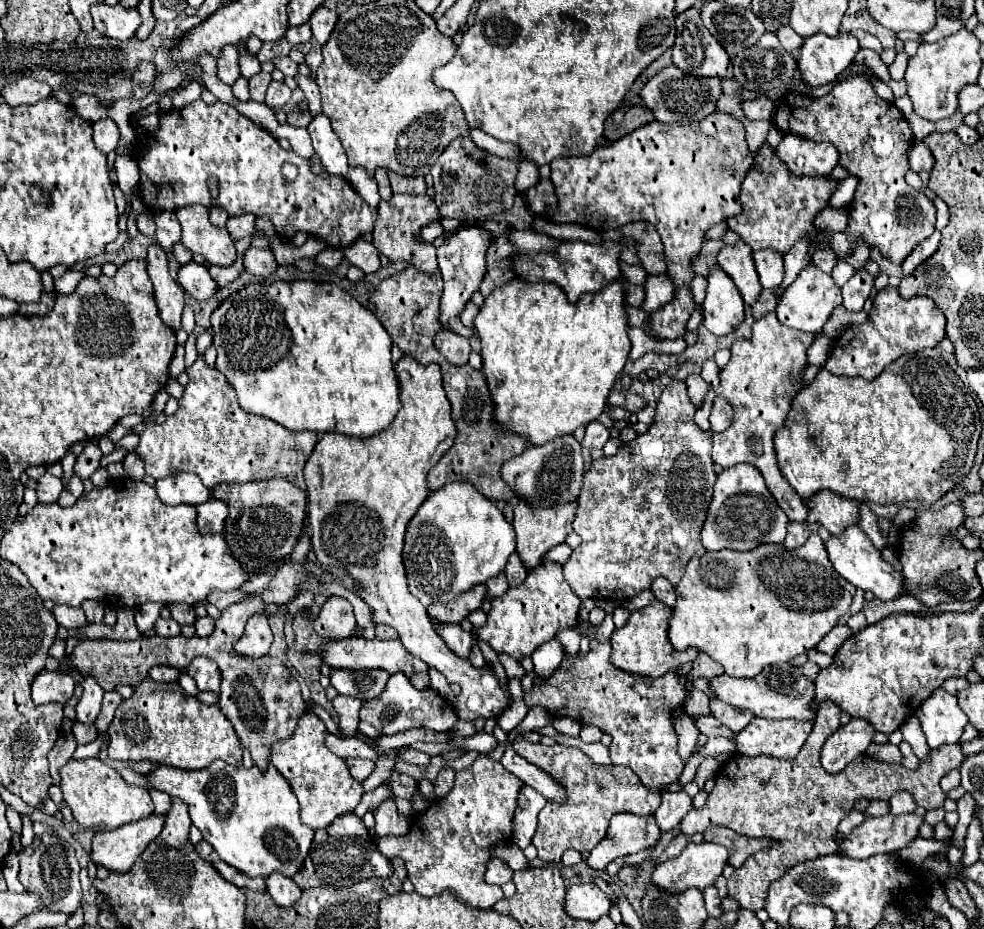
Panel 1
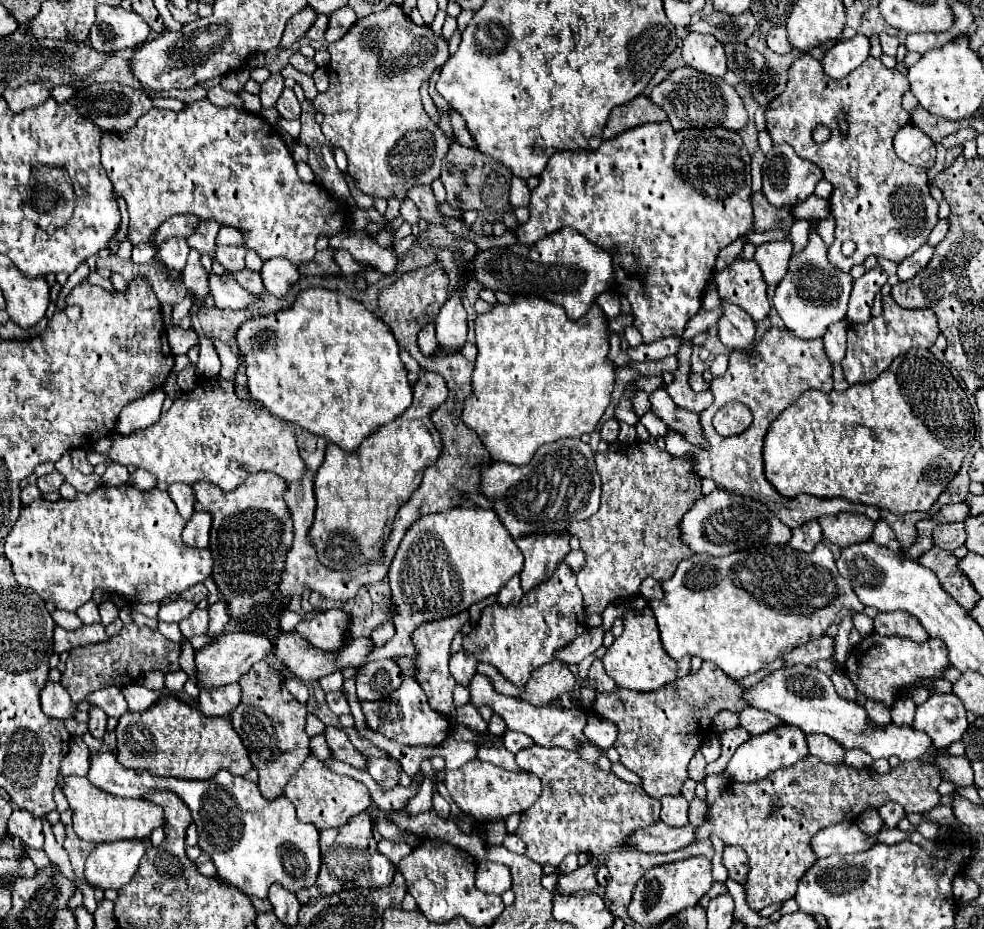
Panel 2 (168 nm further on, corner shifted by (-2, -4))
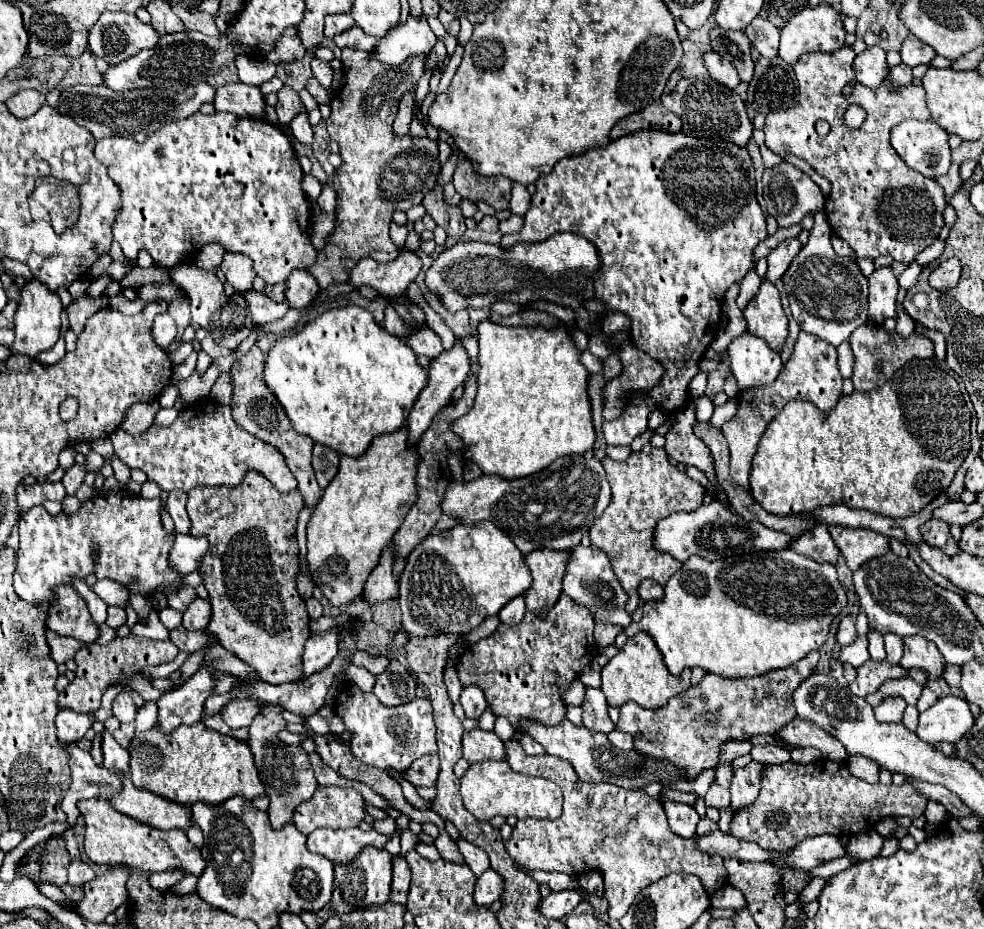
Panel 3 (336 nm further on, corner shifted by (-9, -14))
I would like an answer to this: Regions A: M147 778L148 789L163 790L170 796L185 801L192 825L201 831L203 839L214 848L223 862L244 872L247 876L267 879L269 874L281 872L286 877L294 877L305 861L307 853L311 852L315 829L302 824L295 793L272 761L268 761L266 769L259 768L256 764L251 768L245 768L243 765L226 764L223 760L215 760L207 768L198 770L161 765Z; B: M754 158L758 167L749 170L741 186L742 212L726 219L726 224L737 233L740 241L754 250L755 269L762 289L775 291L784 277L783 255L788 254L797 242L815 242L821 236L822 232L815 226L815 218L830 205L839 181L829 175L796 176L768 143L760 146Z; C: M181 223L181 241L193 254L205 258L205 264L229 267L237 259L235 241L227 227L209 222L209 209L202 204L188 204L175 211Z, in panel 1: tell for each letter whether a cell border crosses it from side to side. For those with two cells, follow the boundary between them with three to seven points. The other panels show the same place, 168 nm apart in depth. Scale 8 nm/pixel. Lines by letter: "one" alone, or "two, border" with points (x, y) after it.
A: one
B: two, border (754, 251), (756, 249), (769, 248), (782, 255)
C: one

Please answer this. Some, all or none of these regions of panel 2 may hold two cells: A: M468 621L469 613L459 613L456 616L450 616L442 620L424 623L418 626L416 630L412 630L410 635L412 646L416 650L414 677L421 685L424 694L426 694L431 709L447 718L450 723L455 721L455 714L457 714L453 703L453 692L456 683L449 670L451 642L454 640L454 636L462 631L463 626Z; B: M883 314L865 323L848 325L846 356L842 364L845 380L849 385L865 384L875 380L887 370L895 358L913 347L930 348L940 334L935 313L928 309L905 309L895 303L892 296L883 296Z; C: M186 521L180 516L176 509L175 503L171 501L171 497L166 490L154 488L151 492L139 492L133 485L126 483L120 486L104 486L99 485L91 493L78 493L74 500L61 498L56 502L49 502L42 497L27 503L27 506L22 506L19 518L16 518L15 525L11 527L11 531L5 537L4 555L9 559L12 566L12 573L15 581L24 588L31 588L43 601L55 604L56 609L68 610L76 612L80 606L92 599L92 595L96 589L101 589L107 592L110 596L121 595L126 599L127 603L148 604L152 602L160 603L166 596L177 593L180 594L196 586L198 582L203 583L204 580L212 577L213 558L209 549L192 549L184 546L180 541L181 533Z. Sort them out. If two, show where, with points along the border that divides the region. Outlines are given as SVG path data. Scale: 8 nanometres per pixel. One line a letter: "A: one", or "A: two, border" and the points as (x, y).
A: one
B: one
C: one

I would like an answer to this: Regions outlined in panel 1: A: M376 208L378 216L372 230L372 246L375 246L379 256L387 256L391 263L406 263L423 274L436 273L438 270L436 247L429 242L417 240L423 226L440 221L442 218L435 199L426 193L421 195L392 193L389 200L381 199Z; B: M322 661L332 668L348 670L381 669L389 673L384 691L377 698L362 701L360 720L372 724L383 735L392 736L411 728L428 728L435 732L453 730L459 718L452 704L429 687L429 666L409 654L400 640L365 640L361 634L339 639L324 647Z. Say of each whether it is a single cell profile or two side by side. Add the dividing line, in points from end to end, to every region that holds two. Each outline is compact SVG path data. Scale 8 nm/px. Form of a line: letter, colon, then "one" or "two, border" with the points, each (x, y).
A: one
B: two, border (390, 675), (401, 672), (415, 687), (419, 689), (428, 687)

